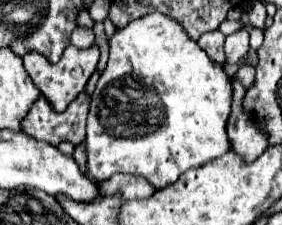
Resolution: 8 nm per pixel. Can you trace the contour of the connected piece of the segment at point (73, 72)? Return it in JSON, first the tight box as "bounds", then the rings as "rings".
{"bounds":[24,44,100,112],"rings":[[[92,44],[86,50],[80,50],[76,46],[68,46],[60,58],[58,64],[48,62],[42,54],[30,52],[24,56],[24,70],[28,72],[28,76],[32,78],[32,82],[36,84],[36,88],[48,98],[48,102],[52,104],[52,108],[56,112],[64,112],[70,102],[74,102],[78,98],[78,94],[84,90],[88,78],[92,76],[92,72],[96,70],[96,64],[100,60],[100,48],[98,44]]]}

